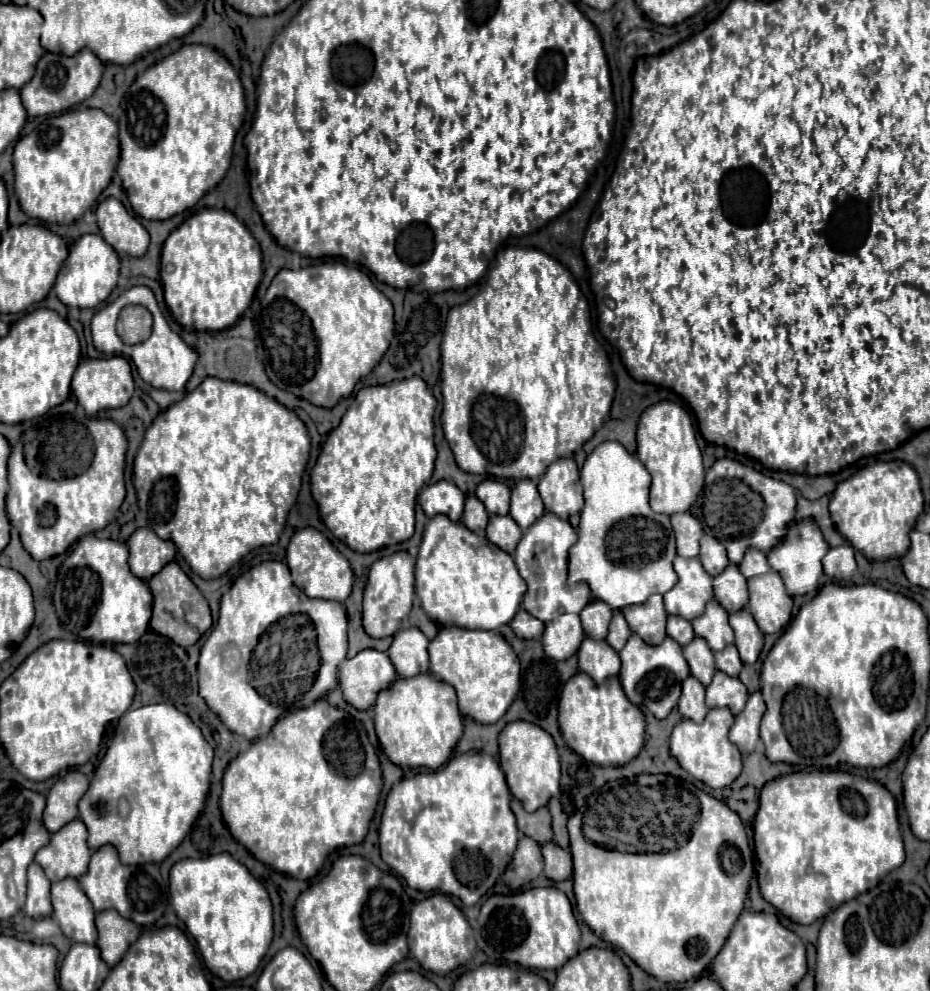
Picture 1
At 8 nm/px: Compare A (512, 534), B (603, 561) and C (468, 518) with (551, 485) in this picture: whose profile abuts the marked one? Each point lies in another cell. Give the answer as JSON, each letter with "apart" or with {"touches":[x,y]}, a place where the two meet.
{"A":"apart","B":{"touches":[582,490]},"C":"apart"}

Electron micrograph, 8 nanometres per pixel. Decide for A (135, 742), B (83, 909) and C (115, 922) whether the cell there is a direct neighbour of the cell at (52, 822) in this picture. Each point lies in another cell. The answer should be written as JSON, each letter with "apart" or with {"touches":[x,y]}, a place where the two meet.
{"A":{"touches":[78,805]},"B":"apart","C":"apart"}

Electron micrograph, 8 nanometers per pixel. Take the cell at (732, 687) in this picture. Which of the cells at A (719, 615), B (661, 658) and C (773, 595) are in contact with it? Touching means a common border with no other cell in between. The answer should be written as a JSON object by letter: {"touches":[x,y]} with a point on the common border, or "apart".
{"A":"apart","B":"apart","C":"apart"}

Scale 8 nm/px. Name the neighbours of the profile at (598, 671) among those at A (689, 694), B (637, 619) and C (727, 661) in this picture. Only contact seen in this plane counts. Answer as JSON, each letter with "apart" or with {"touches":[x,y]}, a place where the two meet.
{"A":"apart","B":"apart","C":"apart"}

